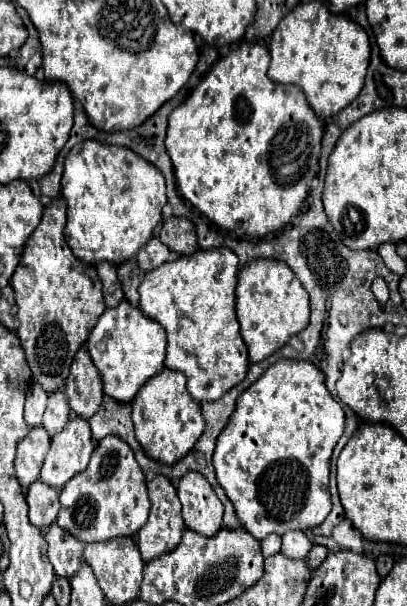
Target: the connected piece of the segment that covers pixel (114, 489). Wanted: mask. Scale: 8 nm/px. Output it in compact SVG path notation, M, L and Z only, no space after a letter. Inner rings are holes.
M105 436L93 450L89 468L75 474L61 490L57 524L81 542L103 542L117 536L133 536L149 516L145 476L131 448L119 436Z

